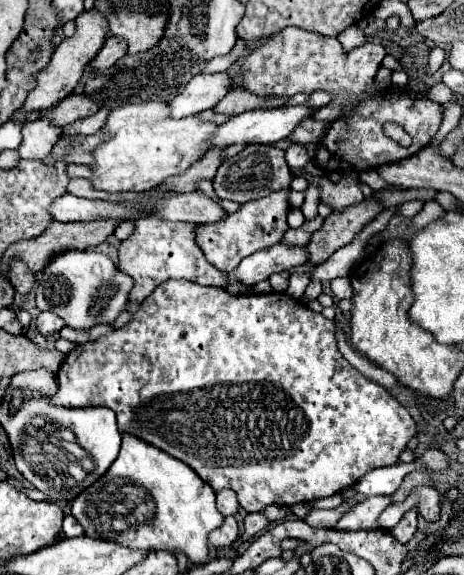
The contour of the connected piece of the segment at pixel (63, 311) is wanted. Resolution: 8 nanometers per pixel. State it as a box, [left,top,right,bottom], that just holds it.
[36,249,134,331]

